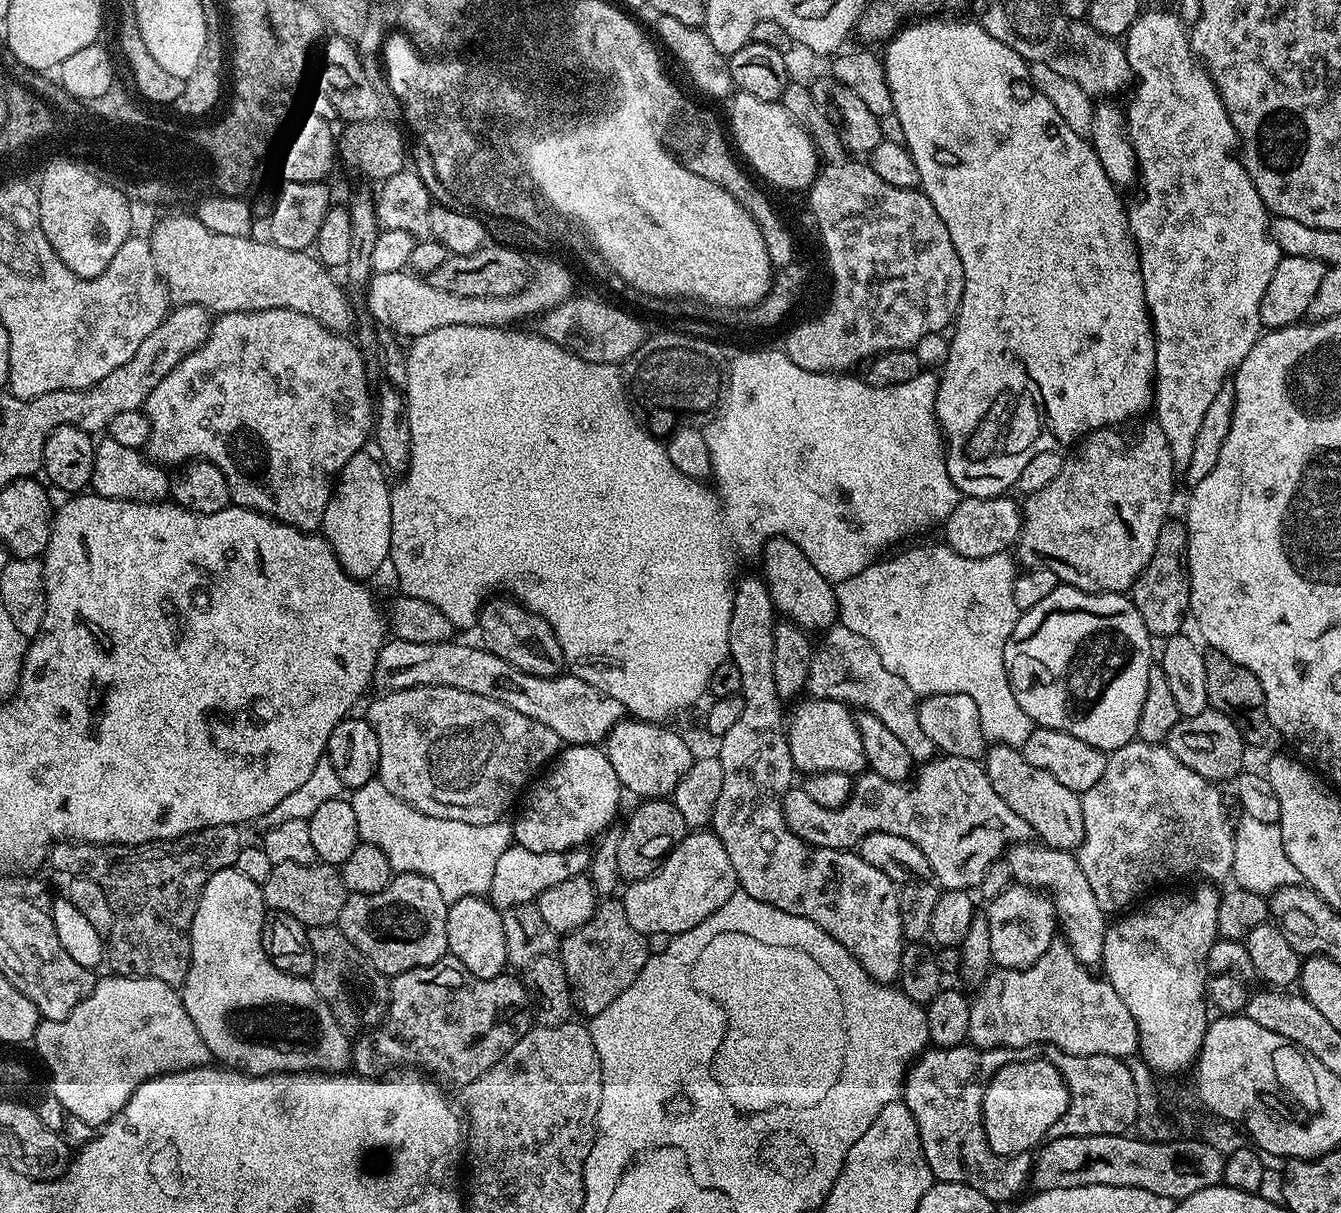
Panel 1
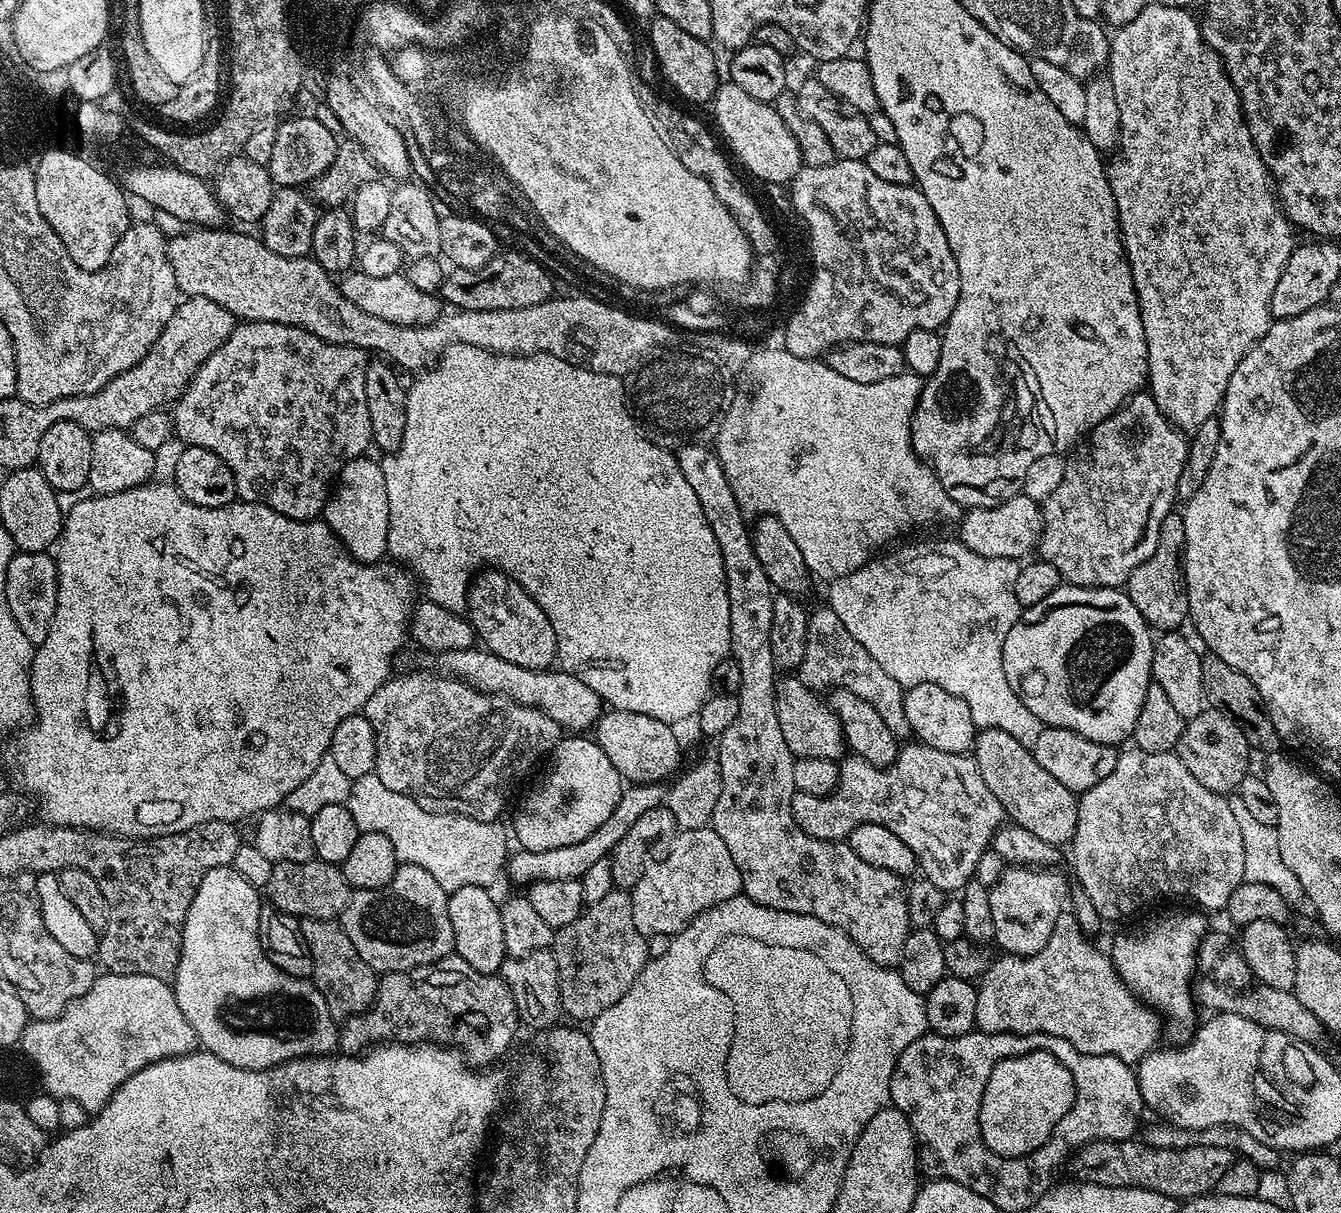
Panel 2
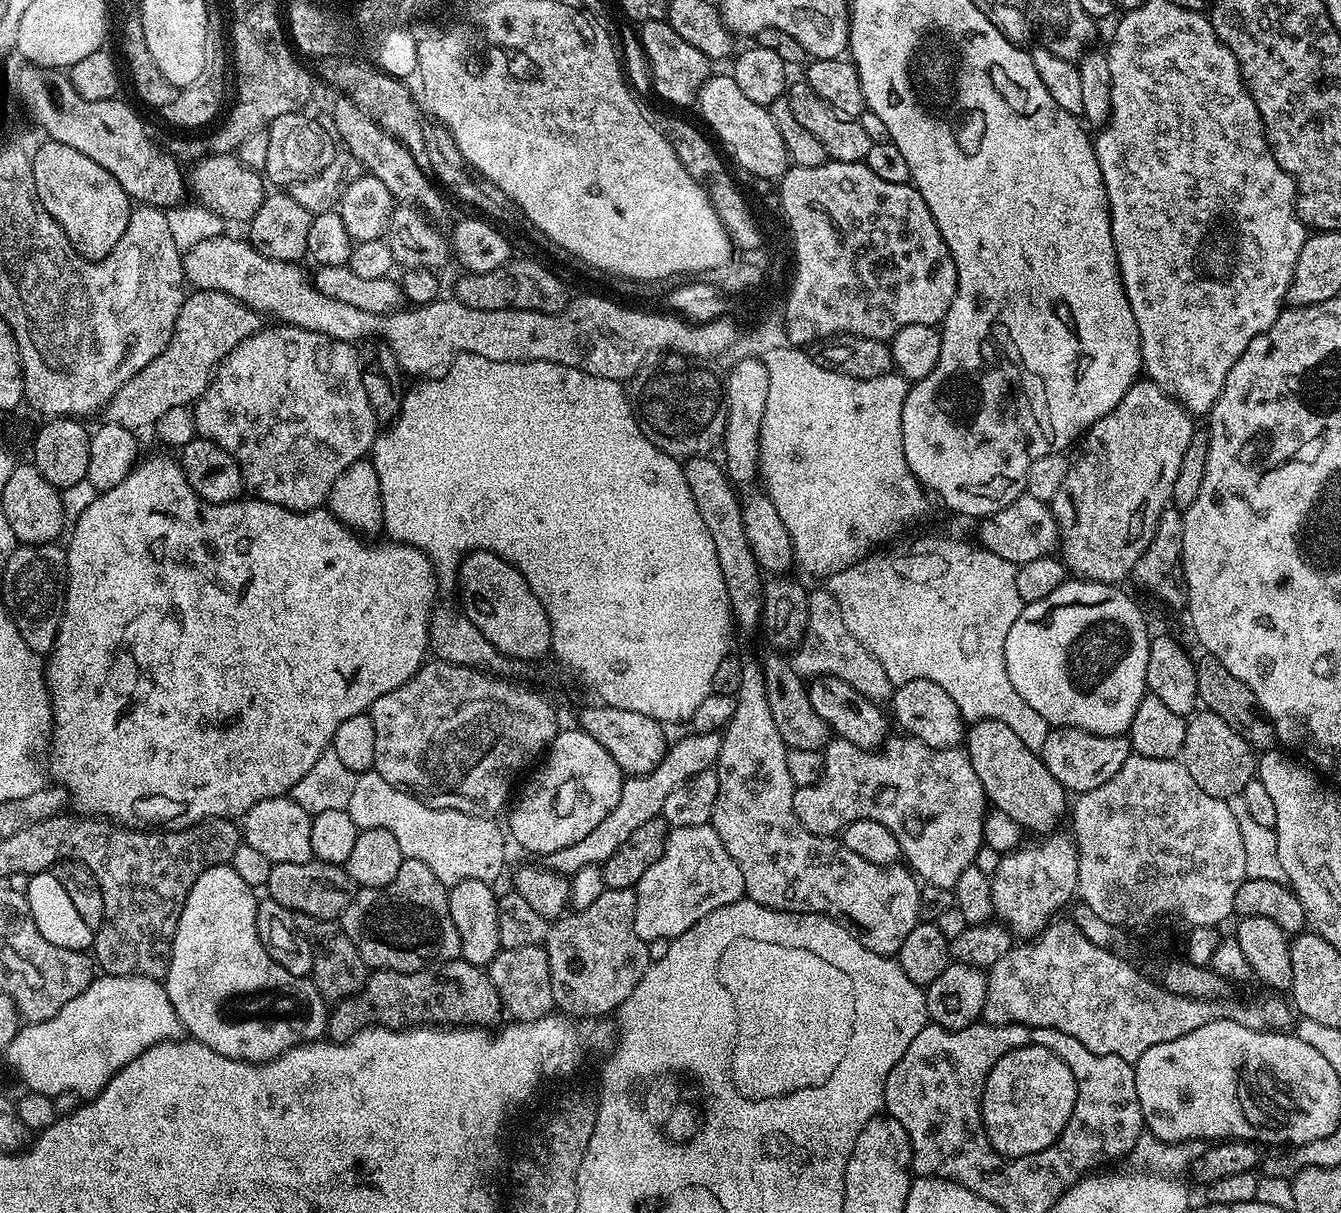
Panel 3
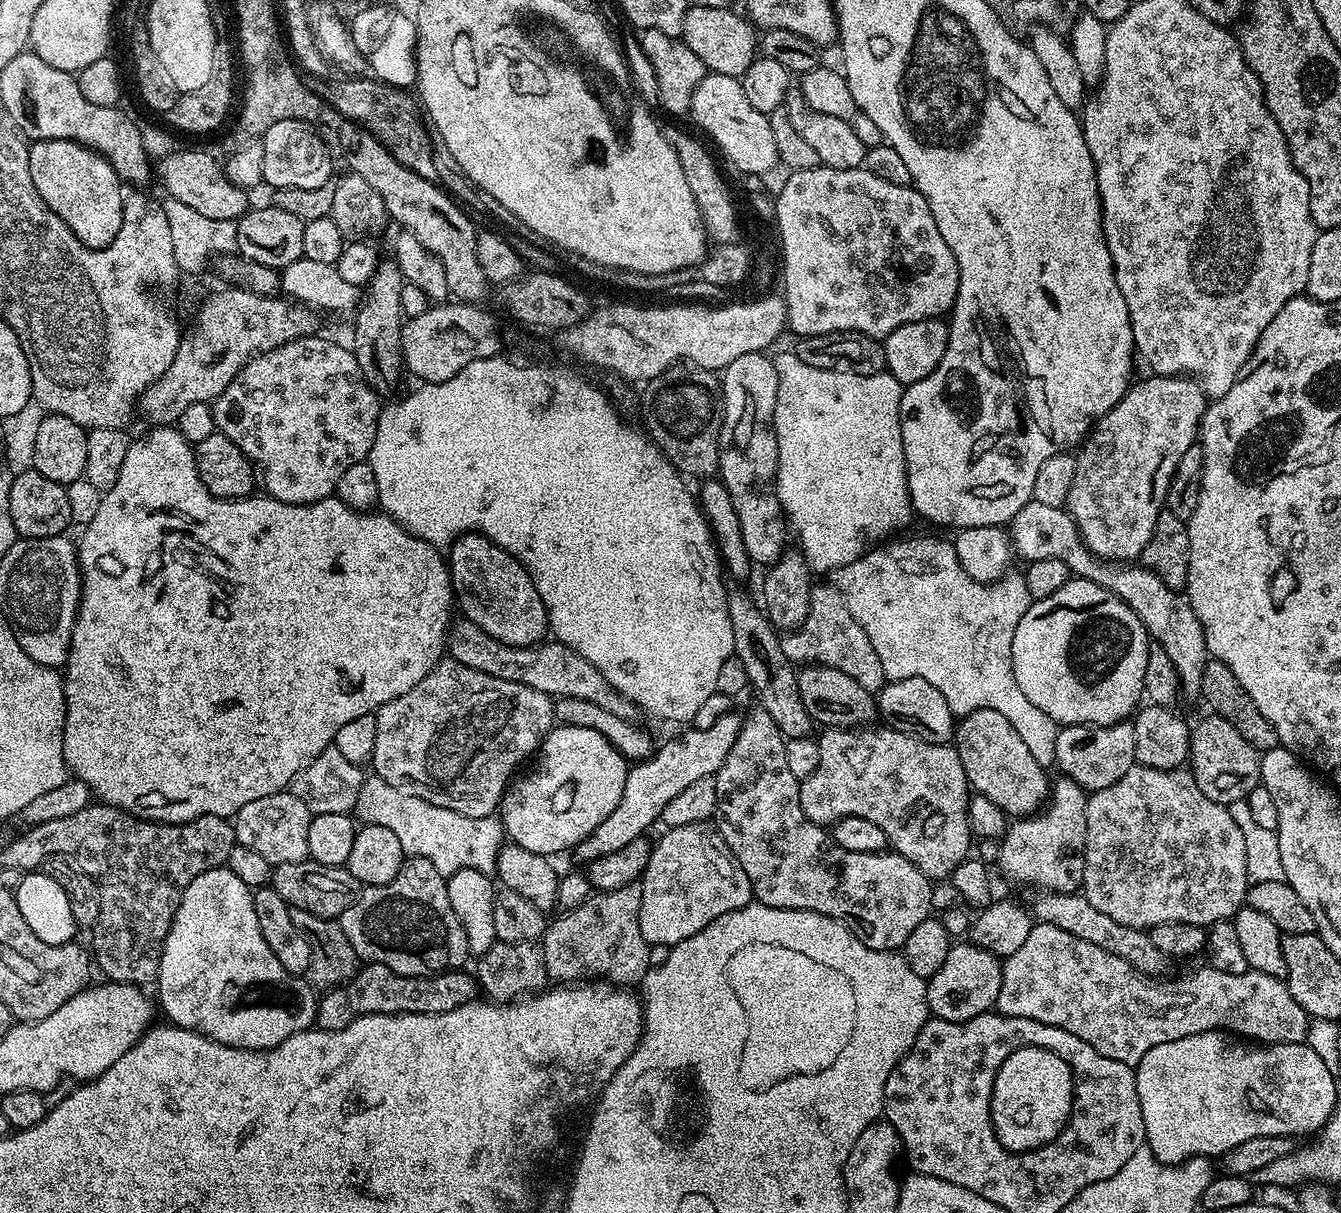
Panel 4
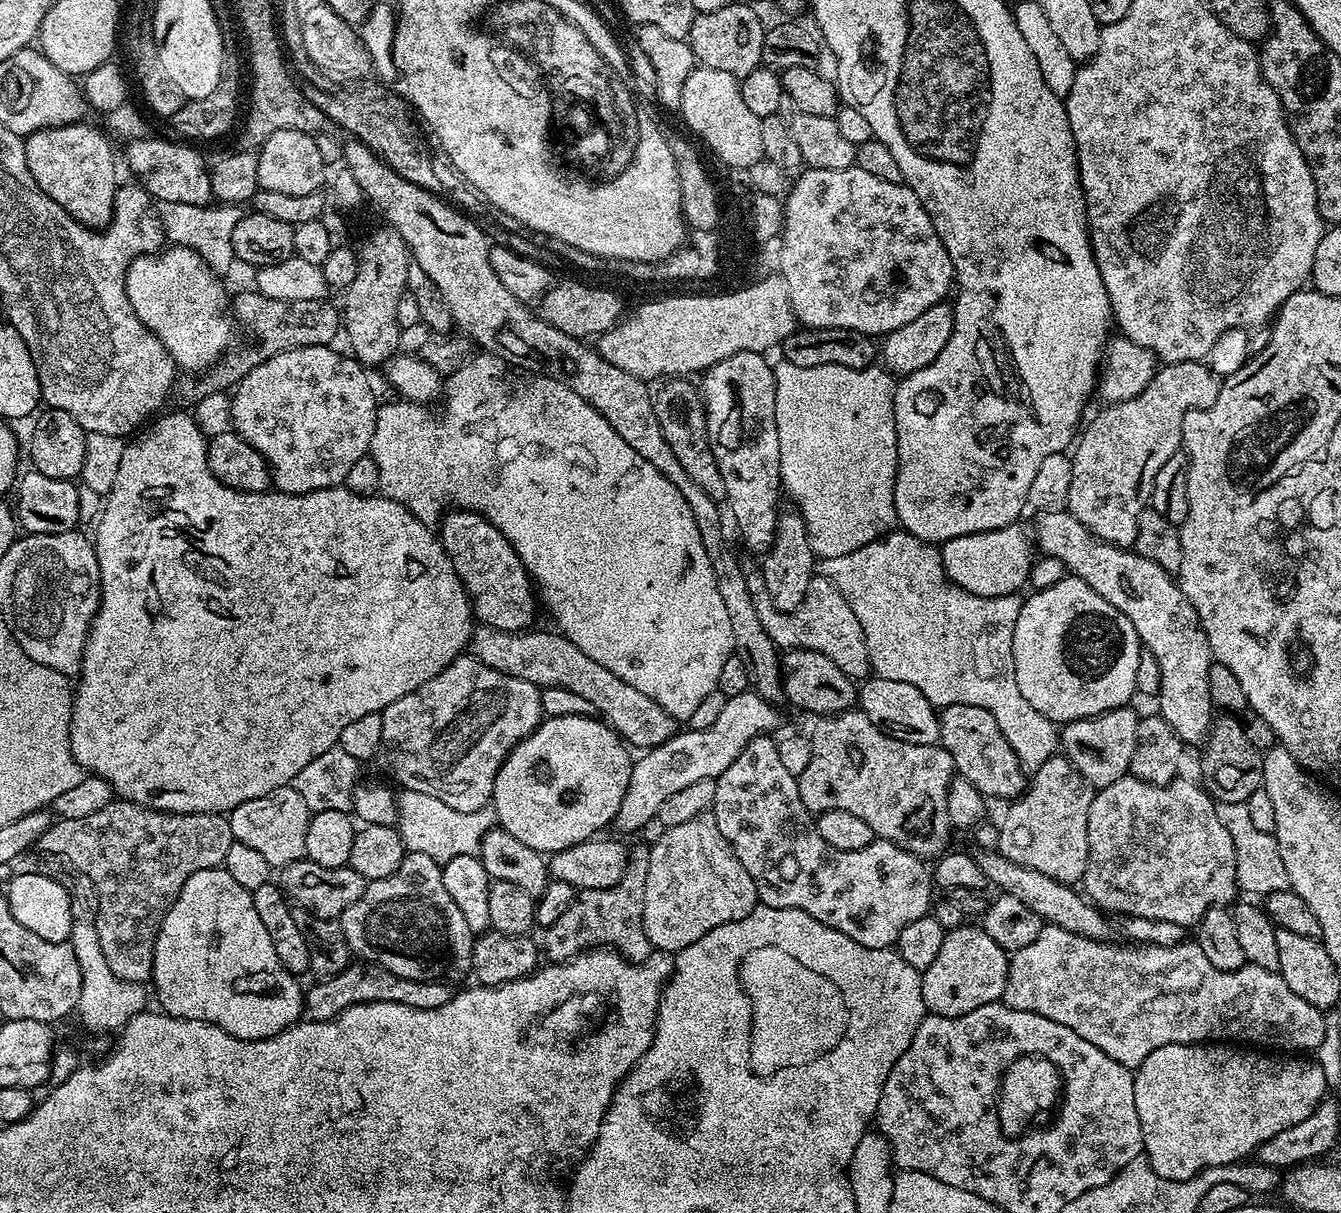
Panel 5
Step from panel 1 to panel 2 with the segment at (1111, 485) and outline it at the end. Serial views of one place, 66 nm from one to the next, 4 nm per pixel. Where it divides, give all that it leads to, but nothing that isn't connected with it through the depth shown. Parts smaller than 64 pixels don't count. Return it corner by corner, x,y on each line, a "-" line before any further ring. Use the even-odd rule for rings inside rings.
1141,390
1135,392
1133,396
1124,401
1124,407
1119,408
1112,416
1108,416
1098,426
1094,426
1086,437
1088,452
1080,452
1076,457
1071,457
1066,466
1066,475
1062,478
1062,483
1050,498
1042,502
1042,511
1044,514
1044,534
1040,537
1038,545
1039,559
1050,562
1058,570
1061,581
1064,584
1076,584
1079,588
1120,588
1127,585
1130,574
1134,574
1144,559
1150,554
1154,554
1154,546
1158,546
1158,526
1162,526
1162,518
1173,511
1177,503
1176,487
1178,478
1182,474
1182,466
1188,457
1188,440
1185,433
1178,428
1173,428
1171,422
1158,410
1158,402
1154,402
1151,391

